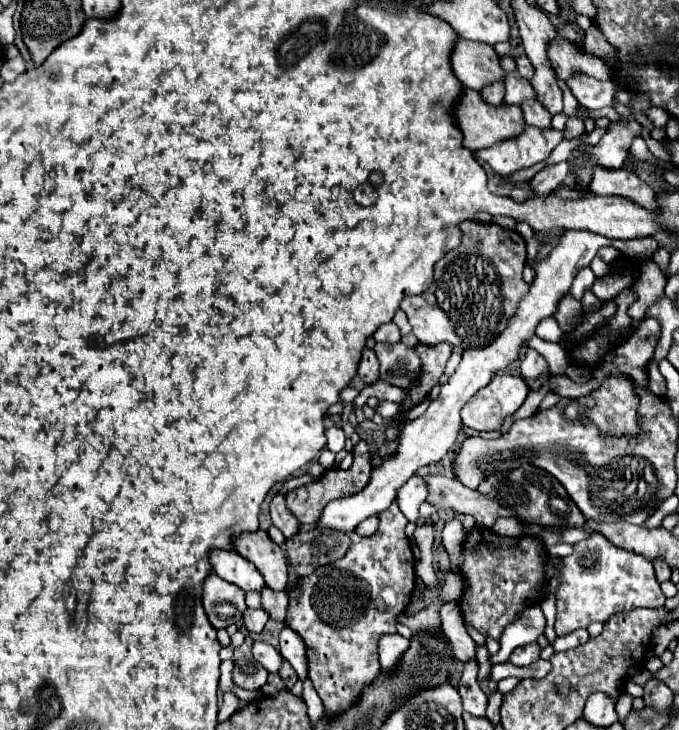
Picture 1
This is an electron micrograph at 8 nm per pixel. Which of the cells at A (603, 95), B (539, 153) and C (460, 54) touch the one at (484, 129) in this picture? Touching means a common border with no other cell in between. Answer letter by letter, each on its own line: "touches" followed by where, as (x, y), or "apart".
A: apart
B: touches (502, 140)
C: touches (471, 88)

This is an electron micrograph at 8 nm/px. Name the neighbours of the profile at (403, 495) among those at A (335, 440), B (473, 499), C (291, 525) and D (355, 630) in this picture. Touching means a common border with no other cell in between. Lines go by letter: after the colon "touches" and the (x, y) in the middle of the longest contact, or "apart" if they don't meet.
A: apart
B: touches (425, 487)
C: apart
D: touches (400, 511)

